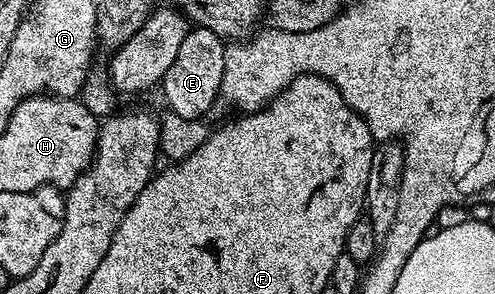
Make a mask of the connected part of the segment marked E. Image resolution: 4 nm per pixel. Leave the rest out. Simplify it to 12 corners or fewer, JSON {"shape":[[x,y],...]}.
{"shape":[[192,27],[161,89],[198,121],[219,100],[225,41]]}

